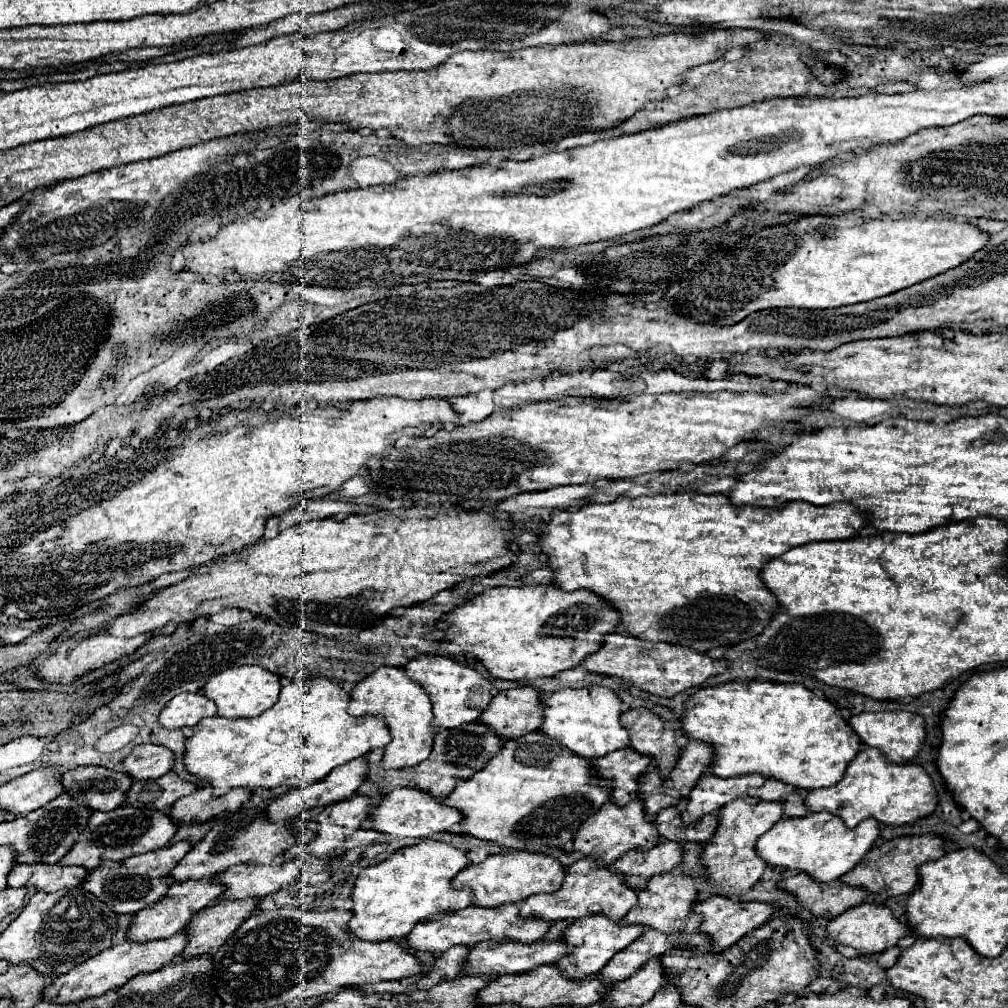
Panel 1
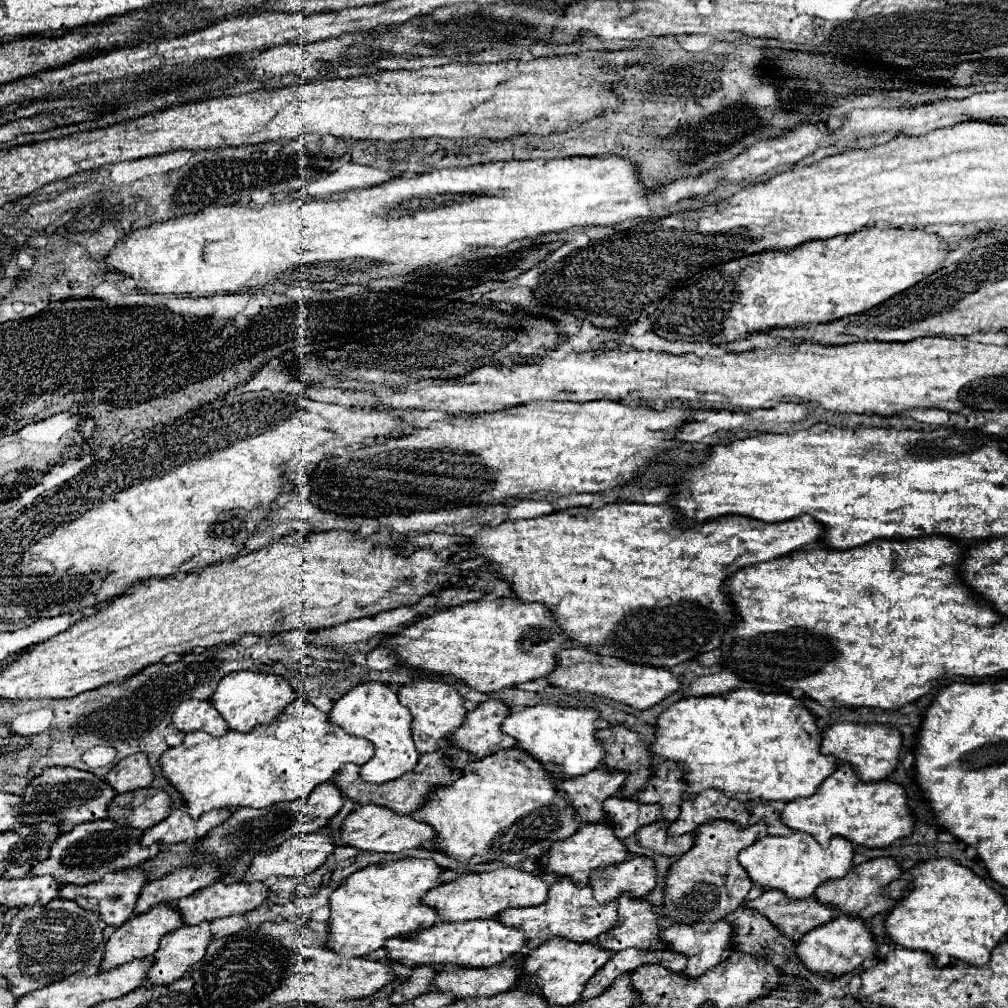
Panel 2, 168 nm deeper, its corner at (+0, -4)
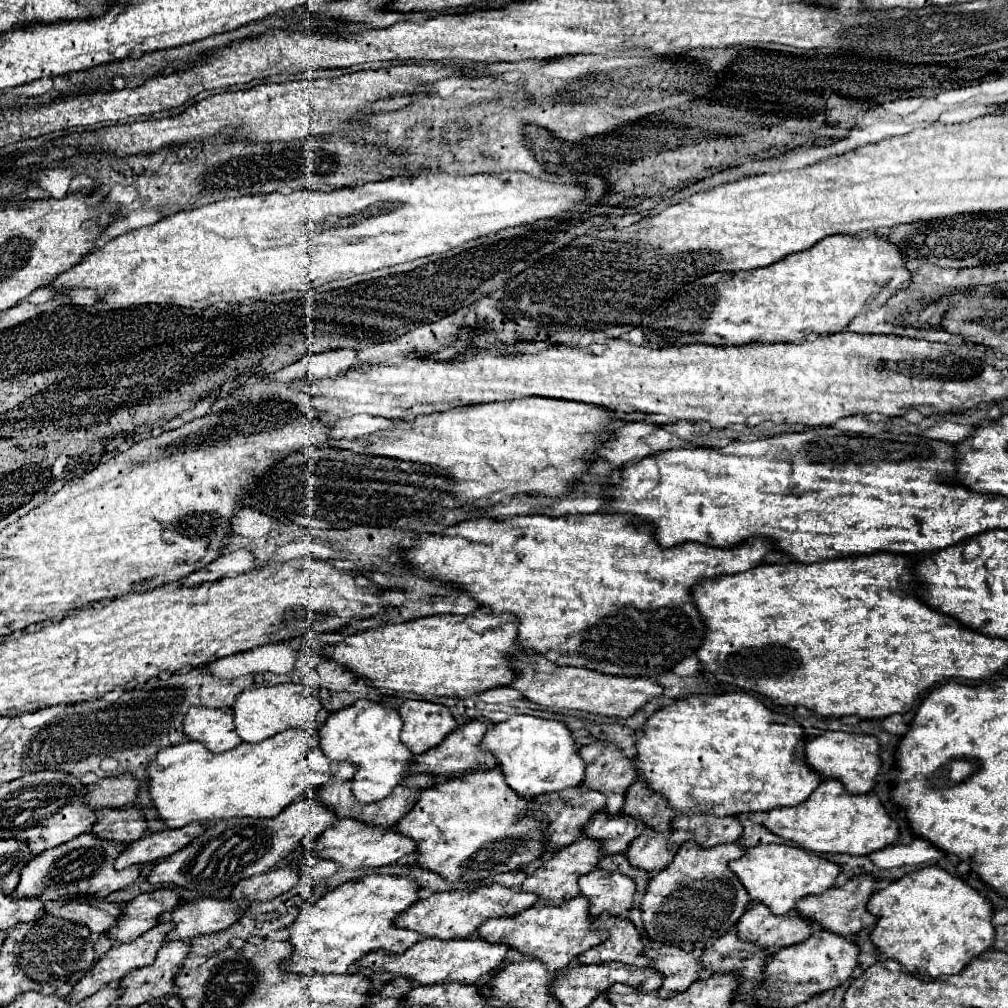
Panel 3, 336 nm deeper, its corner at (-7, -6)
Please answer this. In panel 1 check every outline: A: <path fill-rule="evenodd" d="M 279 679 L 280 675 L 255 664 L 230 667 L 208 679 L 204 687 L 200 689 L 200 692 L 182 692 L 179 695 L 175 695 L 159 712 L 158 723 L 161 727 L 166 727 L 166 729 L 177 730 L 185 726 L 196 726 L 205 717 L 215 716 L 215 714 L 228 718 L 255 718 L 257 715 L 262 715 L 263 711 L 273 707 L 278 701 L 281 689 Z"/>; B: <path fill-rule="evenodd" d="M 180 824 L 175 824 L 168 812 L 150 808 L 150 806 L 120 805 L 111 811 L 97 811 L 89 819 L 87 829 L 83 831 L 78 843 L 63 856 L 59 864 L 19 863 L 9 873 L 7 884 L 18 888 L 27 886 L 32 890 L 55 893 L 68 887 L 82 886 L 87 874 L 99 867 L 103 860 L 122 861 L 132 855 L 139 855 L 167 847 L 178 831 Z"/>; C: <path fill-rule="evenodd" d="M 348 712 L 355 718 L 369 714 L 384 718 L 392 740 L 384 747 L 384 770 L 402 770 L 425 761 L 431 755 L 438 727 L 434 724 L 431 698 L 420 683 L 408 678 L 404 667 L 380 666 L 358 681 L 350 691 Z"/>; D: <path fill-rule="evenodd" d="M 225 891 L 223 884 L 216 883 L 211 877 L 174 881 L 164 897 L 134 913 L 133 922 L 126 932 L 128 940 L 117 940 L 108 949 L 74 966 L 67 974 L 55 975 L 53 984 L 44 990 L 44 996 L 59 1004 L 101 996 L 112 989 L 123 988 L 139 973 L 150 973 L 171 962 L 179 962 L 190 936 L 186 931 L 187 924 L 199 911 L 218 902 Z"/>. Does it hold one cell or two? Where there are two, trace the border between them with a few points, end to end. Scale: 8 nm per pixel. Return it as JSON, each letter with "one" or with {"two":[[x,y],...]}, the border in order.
{"A":{"two":[[199,692],[202,692],[214,702],[217,713]]},"B":{"two":[[59,864],[80,865],[89,871]]},"C":"one","D":{"two":[[185,930],[179,930],[162,939],[128,940]]}}

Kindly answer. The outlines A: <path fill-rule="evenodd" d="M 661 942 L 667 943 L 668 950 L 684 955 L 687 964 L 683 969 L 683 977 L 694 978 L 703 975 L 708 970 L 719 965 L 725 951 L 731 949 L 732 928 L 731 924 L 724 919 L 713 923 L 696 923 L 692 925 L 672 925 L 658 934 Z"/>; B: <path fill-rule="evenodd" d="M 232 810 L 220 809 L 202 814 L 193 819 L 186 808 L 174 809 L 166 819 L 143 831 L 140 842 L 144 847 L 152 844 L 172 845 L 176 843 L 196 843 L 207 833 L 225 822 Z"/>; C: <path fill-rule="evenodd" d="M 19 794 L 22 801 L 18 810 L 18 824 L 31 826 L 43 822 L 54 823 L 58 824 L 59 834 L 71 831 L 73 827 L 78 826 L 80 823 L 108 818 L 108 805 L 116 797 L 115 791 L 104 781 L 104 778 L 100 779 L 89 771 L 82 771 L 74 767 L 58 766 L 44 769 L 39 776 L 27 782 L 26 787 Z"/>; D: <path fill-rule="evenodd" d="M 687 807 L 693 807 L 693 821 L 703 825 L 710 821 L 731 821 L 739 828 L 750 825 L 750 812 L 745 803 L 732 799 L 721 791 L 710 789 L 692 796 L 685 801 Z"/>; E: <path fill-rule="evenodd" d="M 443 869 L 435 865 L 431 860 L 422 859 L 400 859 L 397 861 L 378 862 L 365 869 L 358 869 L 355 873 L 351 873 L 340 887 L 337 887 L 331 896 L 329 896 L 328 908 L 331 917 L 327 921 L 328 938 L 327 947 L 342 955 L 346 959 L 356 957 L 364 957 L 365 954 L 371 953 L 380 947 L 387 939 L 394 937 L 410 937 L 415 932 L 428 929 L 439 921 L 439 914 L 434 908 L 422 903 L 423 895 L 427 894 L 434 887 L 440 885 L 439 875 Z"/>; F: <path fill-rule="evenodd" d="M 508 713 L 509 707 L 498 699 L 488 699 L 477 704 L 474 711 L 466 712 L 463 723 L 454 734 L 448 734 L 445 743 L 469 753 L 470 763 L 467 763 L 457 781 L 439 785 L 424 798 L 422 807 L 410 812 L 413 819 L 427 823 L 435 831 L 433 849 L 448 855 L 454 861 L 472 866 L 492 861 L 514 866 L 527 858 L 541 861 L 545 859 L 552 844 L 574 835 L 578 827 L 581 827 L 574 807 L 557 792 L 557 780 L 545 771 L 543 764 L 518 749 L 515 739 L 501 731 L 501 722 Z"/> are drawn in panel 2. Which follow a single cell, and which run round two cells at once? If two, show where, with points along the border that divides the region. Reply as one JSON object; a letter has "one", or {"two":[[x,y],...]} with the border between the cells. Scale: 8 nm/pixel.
{"A":"one","B":"one","C":"one","D":"one","E":"one","F":{"two":[[516,746],[502,748],[481,758],[471,759]]}}

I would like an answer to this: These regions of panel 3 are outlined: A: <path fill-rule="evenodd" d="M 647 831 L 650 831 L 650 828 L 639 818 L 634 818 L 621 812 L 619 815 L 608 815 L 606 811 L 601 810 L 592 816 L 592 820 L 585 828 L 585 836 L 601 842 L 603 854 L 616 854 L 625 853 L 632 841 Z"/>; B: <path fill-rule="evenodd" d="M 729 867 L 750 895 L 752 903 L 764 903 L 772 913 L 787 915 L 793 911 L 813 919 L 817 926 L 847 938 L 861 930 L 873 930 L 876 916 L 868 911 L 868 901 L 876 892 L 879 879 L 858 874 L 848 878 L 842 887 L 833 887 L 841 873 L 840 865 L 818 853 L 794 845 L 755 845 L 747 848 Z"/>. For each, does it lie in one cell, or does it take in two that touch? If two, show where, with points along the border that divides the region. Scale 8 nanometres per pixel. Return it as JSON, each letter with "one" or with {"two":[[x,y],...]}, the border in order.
{"A":"one","B":{"two":[[832,886],[818,894],[804,896],[795,905],[795,910]]}}

